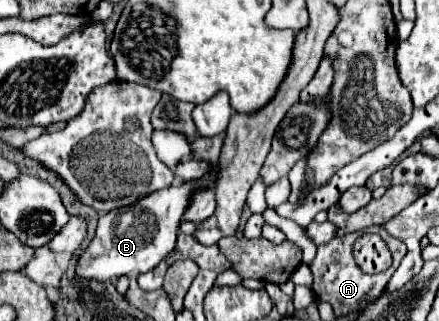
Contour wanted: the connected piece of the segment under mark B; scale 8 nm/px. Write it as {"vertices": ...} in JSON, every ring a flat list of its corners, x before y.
{"vertices":[[216,168,208,176,196,182,152,192,150,196,132,204,130,208,118,208,102,214,96,228,96,236,82,256,82,268,76,266,78,276,96,278,104,282,104,280,116,280,130,272,140,274,152,270,160,260,164,260,174,250,178,226,182,222,182,214,188,208,190,196,194,194,196,188,202,186,206,188,214,176,216,176]]}

